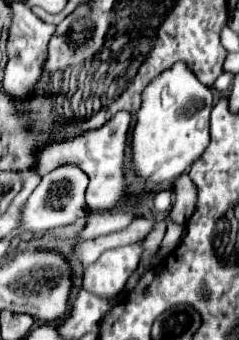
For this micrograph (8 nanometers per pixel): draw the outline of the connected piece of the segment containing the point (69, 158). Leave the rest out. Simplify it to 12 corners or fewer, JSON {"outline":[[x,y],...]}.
{"outline":[[132,115],[44,145],[32,171],[78,165],[86,205],[108,211],[136,199],[124,177]]}

